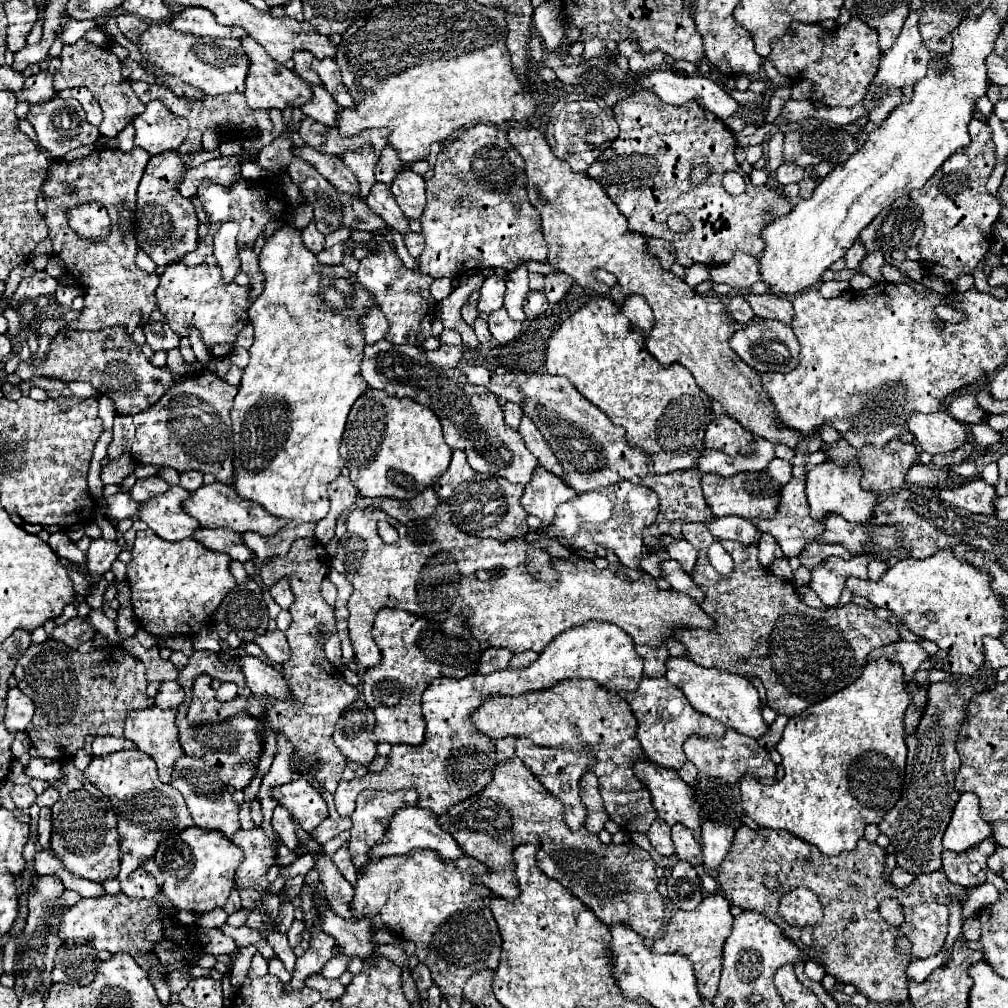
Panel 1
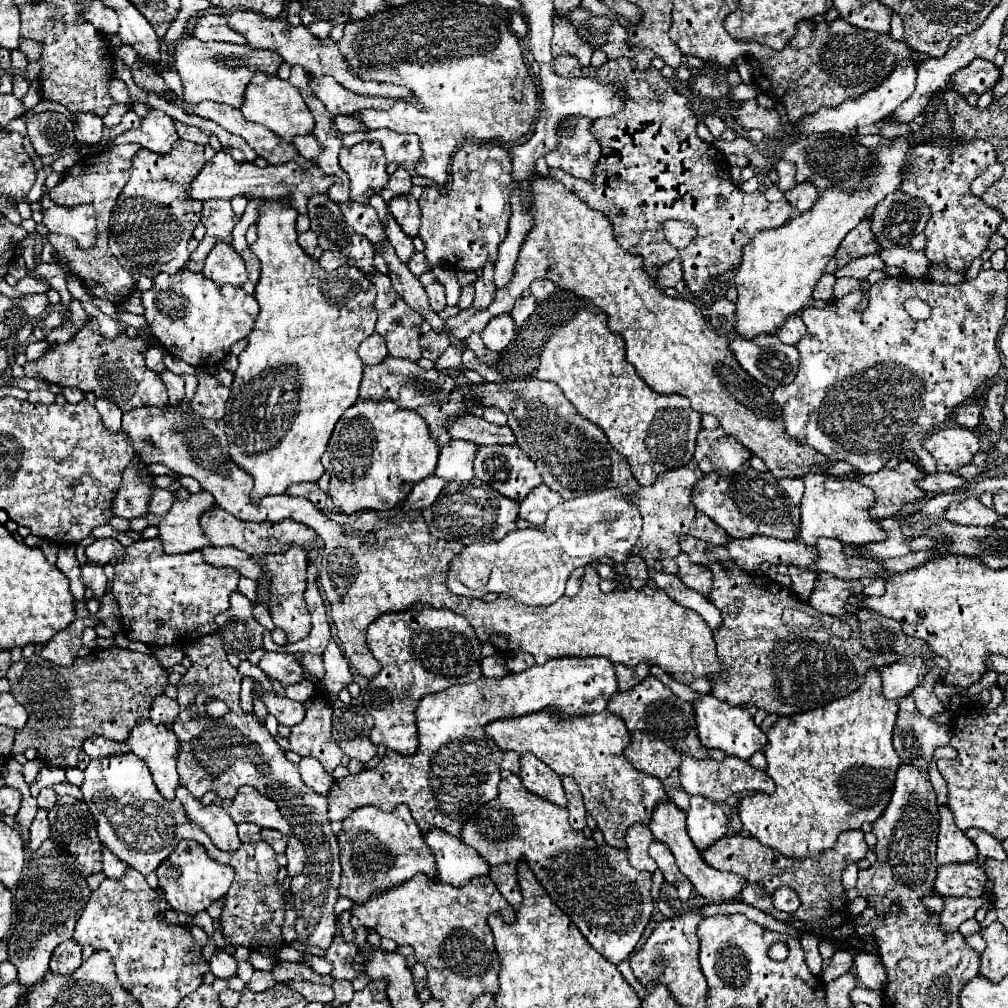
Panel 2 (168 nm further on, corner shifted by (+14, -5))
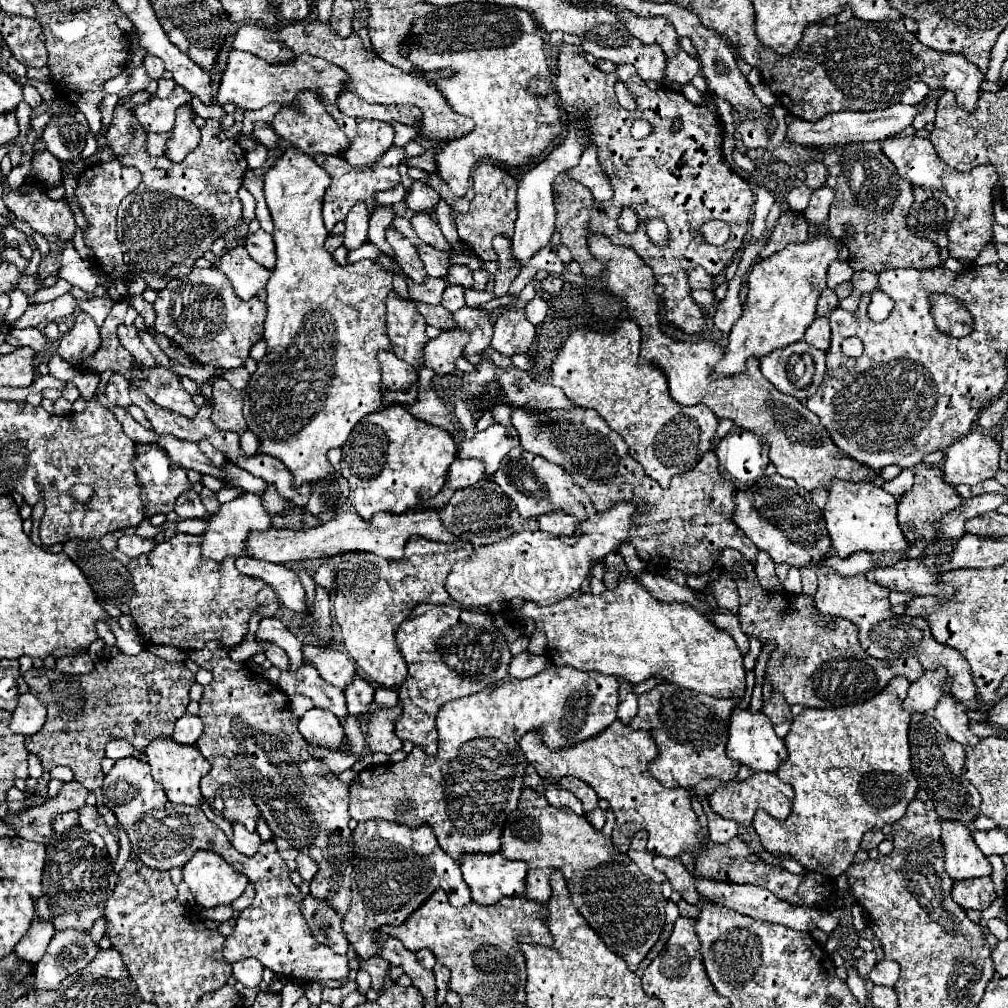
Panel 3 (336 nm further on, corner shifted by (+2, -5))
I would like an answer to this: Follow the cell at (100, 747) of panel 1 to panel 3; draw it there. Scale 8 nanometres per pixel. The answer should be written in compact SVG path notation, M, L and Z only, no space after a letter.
M109 741L107 743L107 757L111 759L123 759L123 757L137 757L137 759L143 759L143 755L133 747L129 745L129 741Z

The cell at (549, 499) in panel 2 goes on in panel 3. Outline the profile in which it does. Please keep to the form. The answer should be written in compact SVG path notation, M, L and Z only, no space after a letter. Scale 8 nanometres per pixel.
M563 511L545 513L537 521L539 521L539 529L541 531L547 531L547 533L557 535L557 537L573 535L575 533L575 527L577 527L577 521L573 519L573 515L567 515Z

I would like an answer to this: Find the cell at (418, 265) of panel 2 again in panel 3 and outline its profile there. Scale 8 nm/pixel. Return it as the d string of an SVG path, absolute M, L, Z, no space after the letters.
M453 265L453 267L449 267L445 279L447 279L449 283L457 283L457 285L461 285L461 287L465 287L465 289L471 289L471 287L473 287L471 271L469 271L469 267L465 267L465 265Z

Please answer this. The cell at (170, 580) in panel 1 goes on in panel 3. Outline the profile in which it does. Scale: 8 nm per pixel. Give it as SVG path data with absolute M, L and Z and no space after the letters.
M177 533L173 541L163 541L153 551L133 559L127 569L135 583L135 595L131 597L131 617L135 619L141 637L151 645L171 645L183 651L191 651L203 649L207 641L219 641L221 647L231 649L239 645L247 635L247 623L253 613L259 613L261 619L275 617L281 607L277 595L273 593L273 589L269 589L269 585L265 585L257 577L241 575L237 571L235 557L227 557L223 563L201 557L199 535Z

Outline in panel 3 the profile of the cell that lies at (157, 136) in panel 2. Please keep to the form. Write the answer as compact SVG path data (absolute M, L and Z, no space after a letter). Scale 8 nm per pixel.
M187 103L177 109L173 137L167 141L165 155L173 163L181 163L193 149L197 149L199 141L201 141L201 133L199 127L195 125L195 113L191 103Z

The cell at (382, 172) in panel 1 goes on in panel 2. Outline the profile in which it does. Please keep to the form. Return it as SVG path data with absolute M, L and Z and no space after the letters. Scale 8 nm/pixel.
M397 167L395 173L389 175L389 185L385 185L385 189L381 189L381 197L385 201L389 201L395 195L403 195L411 191L411 175L407 169Z

